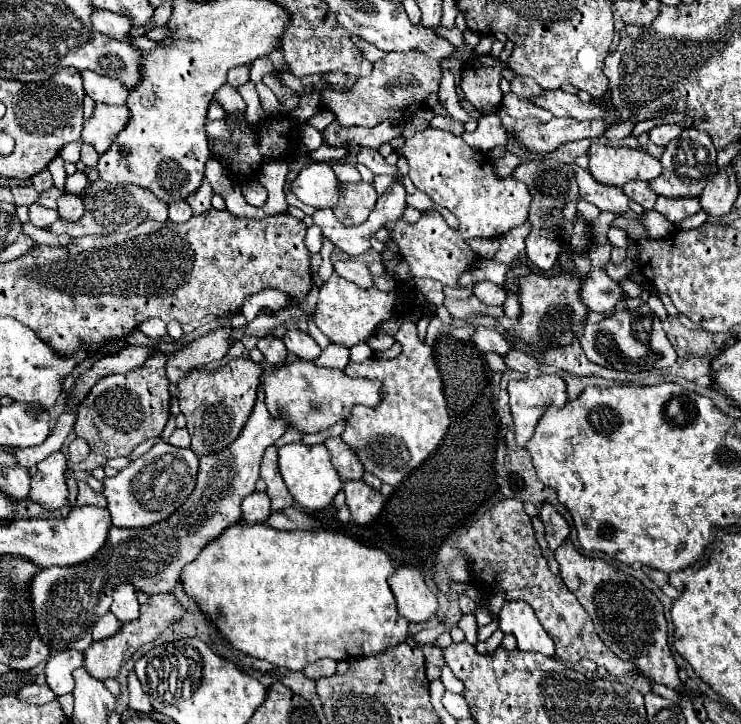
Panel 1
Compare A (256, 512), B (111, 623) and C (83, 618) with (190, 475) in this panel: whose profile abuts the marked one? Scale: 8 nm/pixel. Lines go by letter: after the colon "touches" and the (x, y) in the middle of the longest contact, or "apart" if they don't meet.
A: apart
B: apart
C: touches (169, 514)

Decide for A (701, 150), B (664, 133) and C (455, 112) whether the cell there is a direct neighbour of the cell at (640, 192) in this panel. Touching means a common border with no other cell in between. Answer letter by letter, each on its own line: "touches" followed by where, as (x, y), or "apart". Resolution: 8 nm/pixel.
A: touches (652, 189)
B: apart
C: apart

